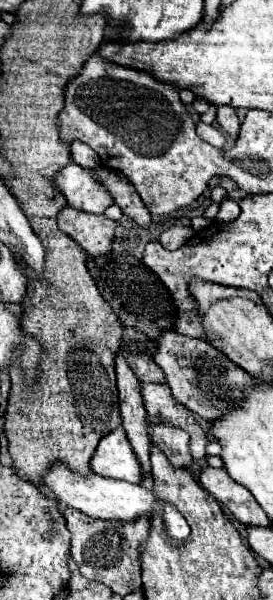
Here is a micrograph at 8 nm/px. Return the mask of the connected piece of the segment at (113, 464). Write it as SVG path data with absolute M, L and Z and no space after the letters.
M123 427L113 429L99 441L89 463L91 463L91 471L99 475L121 479L127 483L143 481L139 461L127 441L127 435L123 433Z

